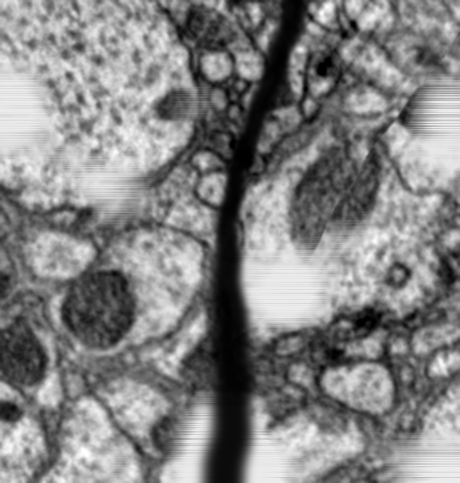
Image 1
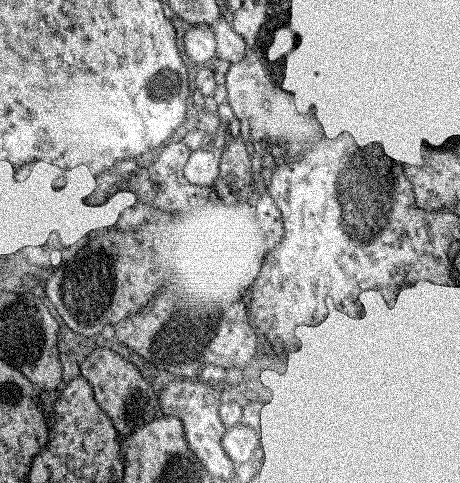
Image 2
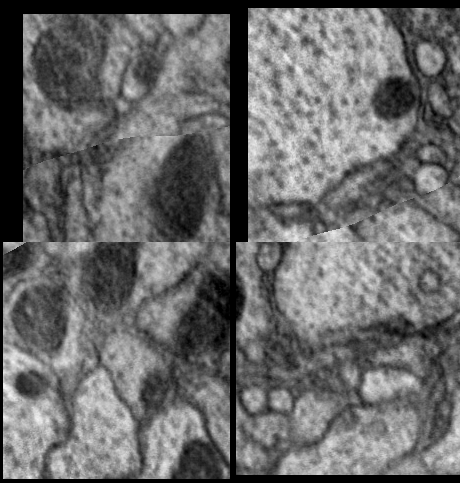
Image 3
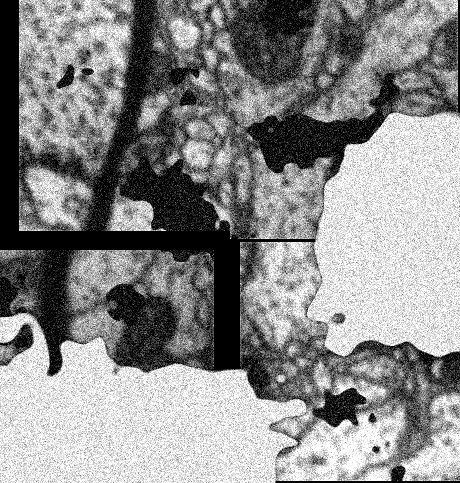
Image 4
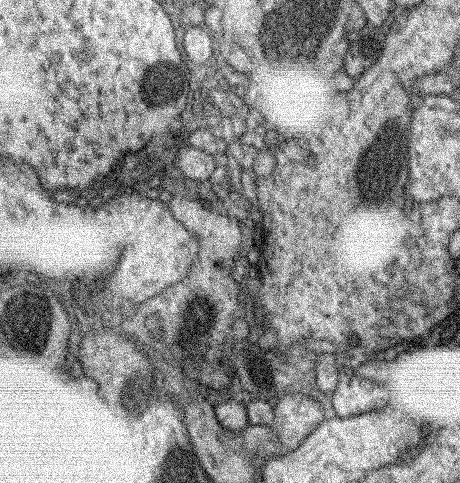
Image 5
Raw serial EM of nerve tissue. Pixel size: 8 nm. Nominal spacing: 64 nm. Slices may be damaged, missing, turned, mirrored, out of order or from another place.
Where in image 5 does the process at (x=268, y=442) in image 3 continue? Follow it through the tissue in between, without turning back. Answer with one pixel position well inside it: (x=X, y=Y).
(x=266, y=442)

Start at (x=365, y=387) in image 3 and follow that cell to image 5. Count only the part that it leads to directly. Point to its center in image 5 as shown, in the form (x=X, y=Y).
(x=355, y=395)

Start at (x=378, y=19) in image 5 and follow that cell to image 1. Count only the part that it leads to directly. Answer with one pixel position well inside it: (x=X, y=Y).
(x=324, y=11)

